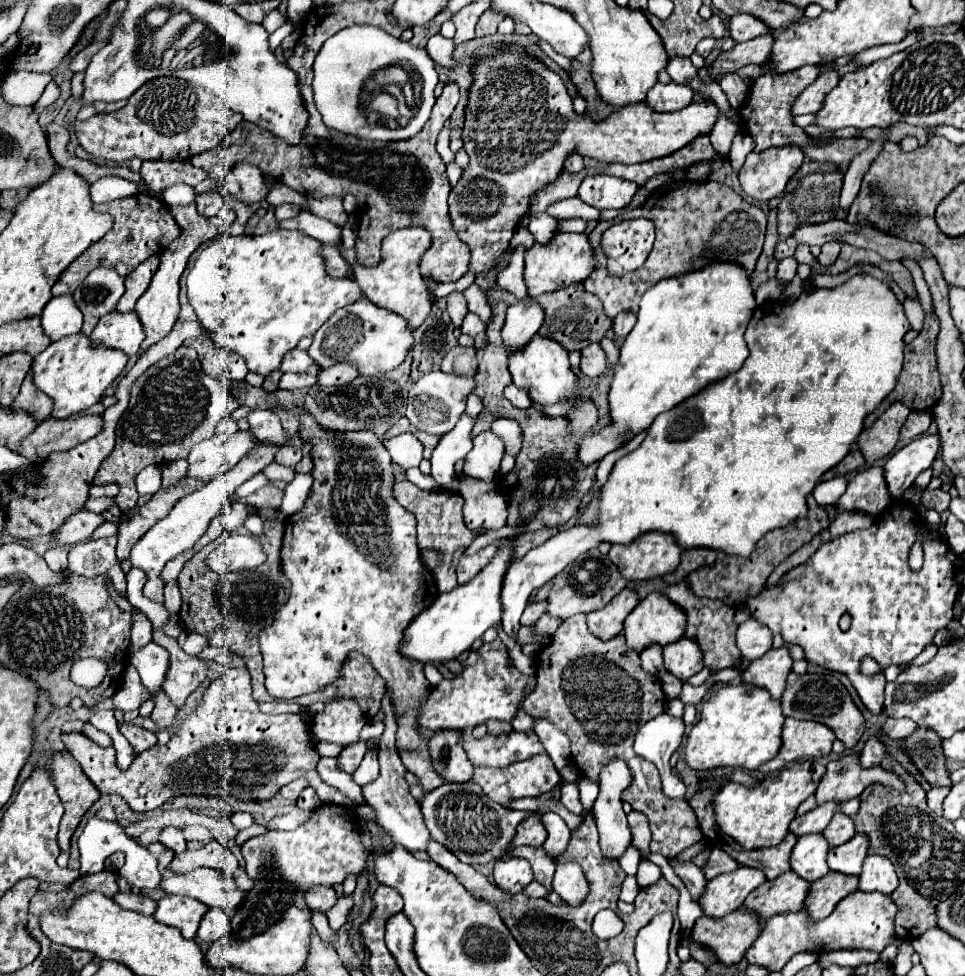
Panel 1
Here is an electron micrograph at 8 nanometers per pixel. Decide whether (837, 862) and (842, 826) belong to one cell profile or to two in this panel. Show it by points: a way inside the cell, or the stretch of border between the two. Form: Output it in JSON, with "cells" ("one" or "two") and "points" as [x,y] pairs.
{"cells":"two","points":[[830,848],[836,848],[836,846],[845,844],[848,840],[852,840],[857,833]]}

